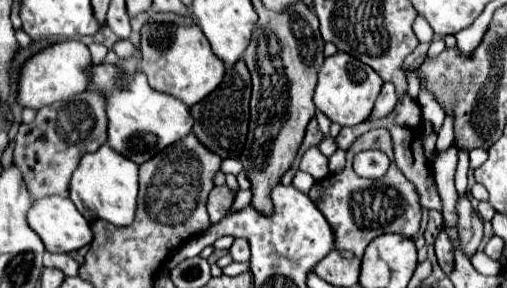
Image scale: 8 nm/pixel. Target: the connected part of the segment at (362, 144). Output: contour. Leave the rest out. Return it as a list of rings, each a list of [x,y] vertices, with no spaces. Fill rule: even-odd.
[[[375,129],[369,133],[363,133],[349,149],[347,149],[347,165],[341,173],[327,175],[325,179],[317,181],[311,191],[307,193],[311,201],[317,205],[317,209],[325,215],[329,225],[335,231],[335,249],[351,251],[357,257],[363,257],[365,247],[379,235],[385,233],[399,233],[405,237],[413,237],[419,231],[421,223],[421,205],[415,191],[415,185],[397,169],[393,163],[393,143],[387,129]],[[365,149],[379,149],[389,159],[389,171],[379,179],[363,179],[359,177],[351,161],[359,151]]]

